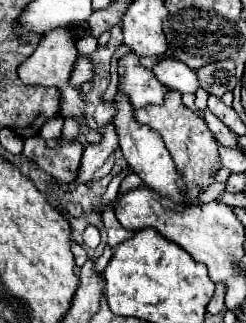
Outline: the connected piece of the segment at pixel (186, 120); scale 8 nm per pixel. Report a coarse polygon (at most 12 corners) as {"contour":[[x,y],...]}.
{"contour":[[170,90],[162,106],[136,110],[162,136],[184,202],[216,182],[218,142],[200,114]]}

